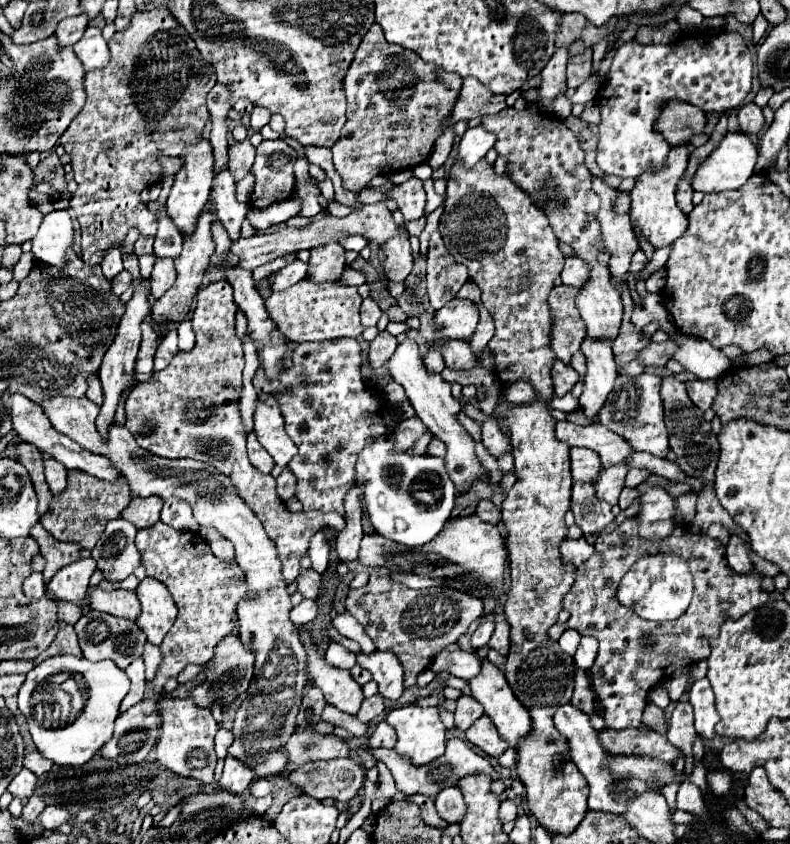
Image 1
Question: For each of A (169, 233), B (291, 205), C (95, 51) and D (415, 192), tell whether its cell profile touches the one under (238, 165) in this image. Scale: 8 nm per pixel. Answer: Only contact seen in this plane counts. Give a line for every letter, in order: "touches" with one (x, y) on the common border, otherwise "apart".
A: apart
B: apart
C: apart
D: apart

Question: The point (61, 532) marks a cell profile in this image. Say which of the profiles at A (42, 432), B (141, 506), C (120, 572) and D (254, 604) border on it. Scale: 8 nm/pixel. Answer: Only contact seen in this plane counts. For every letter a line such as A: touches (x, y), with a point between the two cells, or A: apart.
A: touches (94, 475)
B: touches (125, 506)
C: touches (103, 530)
D: touches (128, 485)

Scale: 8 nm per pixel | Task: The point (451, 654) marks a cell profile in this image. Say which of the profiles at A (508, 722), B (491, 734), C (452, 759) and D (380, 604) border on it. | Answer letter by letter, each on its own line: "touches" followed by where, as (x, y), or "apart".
A: touches (478, 671)
B: apart
C: apart
D: touches (439, 650)

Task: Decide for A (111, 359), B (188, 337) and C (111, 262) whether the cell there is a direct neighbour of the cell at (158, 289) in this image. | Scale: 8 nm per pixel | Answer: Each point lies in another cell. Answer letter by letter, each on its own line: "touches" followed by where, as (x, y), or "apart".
A: touches (149, 290)
B: apart
C: apart

